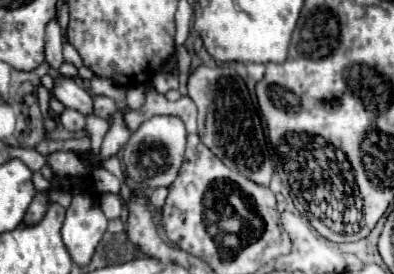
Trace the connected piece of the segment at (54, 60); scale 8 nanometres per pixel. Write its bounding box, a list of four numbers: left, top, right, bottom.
[46,19,64,69]

